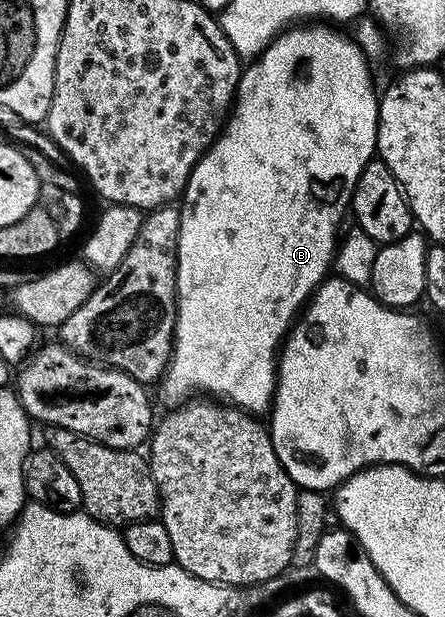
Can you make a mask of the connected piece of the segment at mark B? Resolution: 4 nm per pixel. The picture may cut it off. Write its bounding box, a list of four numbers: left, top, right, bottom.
[157,25,379,413]

